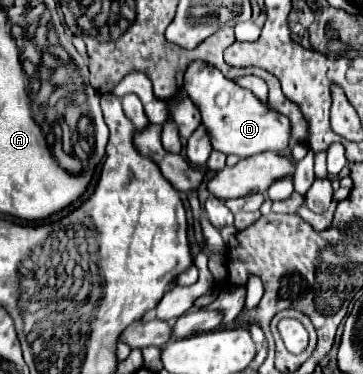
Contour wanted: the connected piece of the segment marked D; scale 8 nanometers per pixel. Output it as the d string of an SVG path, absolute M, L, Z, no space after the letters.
M194 62L186 70L184 90L200 110L202 124L210 136L214 150L246 158L268 150L280 152L288 148L288 138L290 138L288 118L282 118L282 114L266 110L266 104L258 102L258 98L254 98L250 90L244 90L242 86L224 78L222 72L216 70L214 66L208 66L204 62Z

